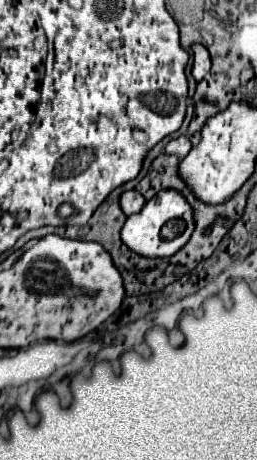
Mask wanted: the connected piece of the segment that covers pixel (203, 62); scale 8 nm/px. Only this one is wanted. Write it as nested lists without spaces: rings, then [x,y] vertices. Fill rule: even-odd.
[[[193,45],[193,77],[195,81],[201,81],[211,69],[211,57],[205,45]]]

